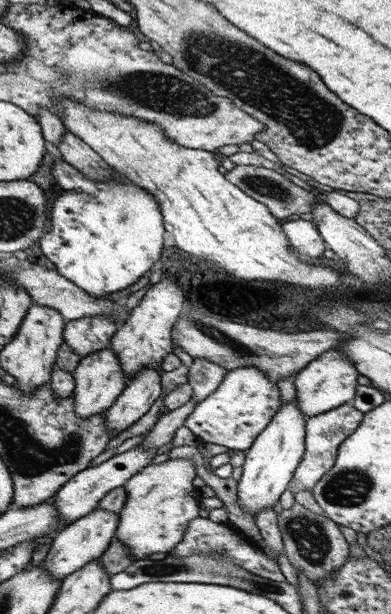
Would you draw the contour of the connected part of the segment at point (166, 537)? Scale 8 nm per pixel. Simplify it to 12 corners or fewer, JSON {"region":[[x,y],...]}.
{"region":[[191,460],[122,484],[113,538],[131,560],[168,554],[199,516]]}

